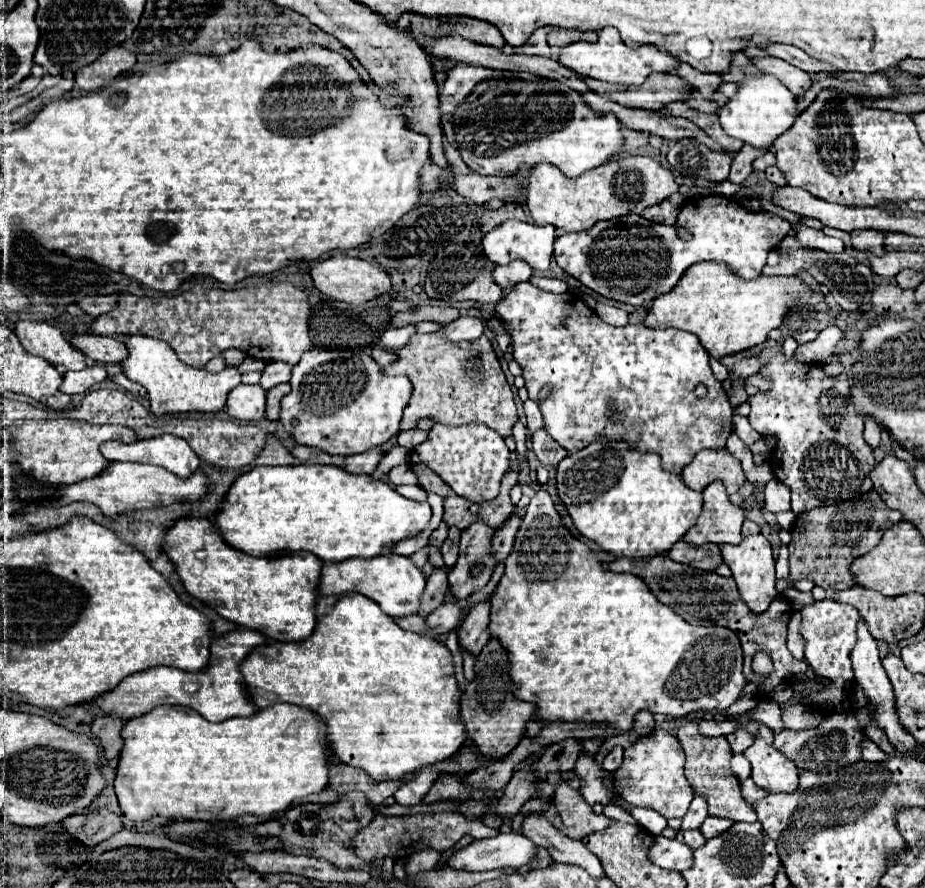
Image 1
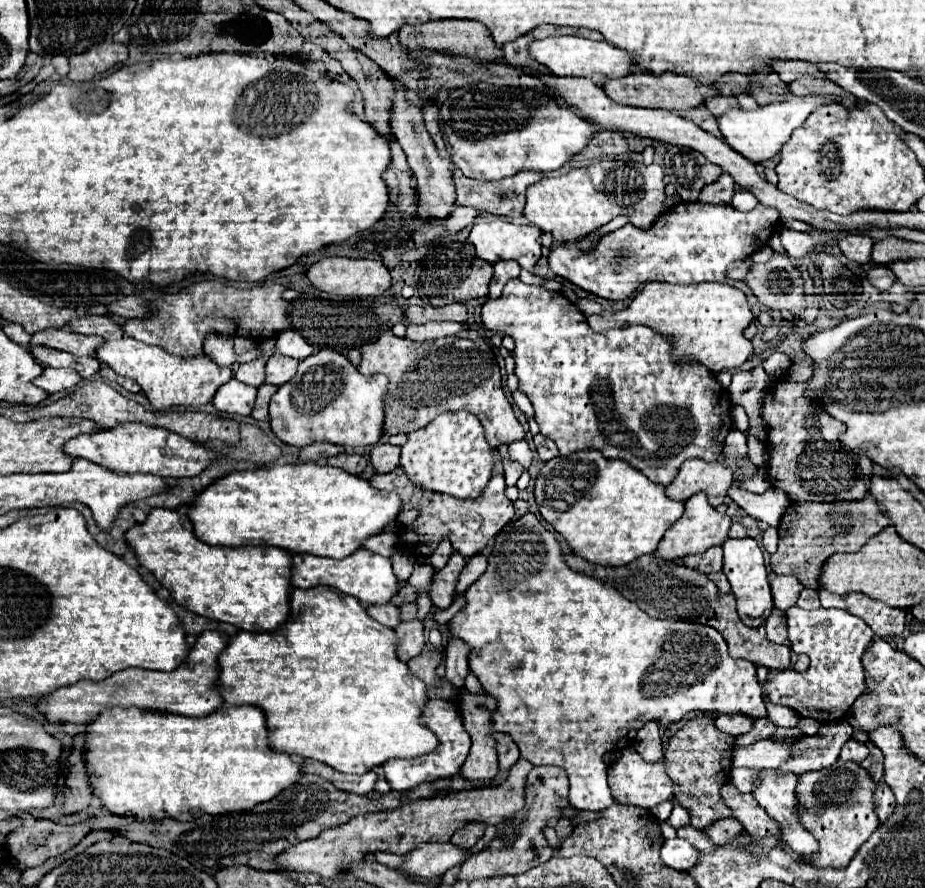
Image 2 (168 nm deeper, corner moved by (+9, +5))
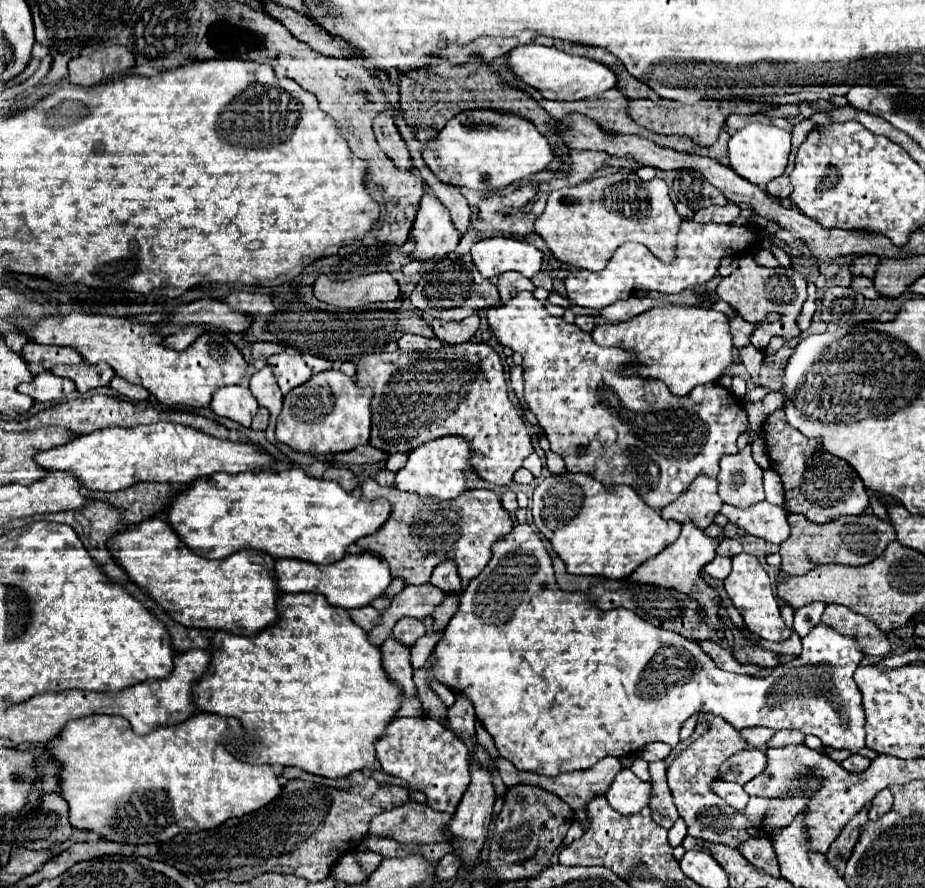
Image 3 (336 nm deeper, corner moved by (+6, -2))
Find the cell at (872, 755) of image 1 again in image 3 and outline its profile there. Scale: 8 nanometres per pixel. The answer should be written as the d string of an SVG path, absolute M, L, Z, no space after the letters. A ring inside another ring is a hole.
M851 755L847 757L841 765L847 769L847 771L865 771L865 767L869 767L869 759L863 757L863 755Z

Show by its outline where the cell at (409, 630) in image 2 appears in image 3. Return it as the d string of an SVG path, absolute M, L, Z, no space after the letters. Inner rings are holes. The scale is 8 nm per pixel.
M389 637L381 645L381 653L383 653L385 671L389 671L389 677L397 679L397 683L401 683L401 687L405 687L407 697L413 697L415 685L413 685L413 679L411 679L411 675L413 675L411 649L407 645L399 643L397 639Z

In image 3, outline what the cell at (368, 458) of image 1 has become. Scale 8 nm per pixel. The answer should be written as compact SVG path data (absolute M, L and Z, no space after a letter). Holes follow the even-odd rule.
M331 465L331 467L323 473L323 479L331 479L331 481L339 483L345 491L353 491L353 489L359 485L359 477L357 477L351 469L347 469L347 467L343 467L343 465Z

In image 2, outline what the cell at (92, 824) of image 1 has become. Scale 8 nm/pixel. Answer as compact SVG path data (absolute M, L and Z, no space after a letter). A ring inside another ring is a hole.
M34 820L30 824L22 824L16 830L12 830L4 840L6 840L6 848L10 848L10 856L12 862L20 868L36 868L42 866L48 858L56 858L62 852L70 850L72 846L76 846L86 834L90 832L90 822L84 824L76 824L76 826L62 826L58 822L50 822L50 820Z

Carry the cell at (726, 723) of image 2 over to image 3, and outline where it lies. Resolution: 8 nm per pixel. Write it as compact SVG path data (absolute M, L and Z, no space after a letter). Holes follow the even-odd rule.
M747 727L747 729L741 729L739 735L751 745L751 747L765 747L765 743L771 739L773 735L773 729L767 729L767 727Z

